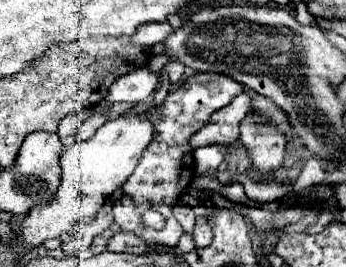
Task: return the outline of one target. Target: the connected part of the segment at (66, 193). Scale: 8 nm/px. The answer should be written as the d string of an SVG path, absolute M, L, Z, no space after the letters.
M127 112L115 120L105 122L89 140L71 146L63 146L61 152L61 186L51 200L33 206L31 212L19 224L19 242L41 246L49 238L61 238L69 234L79 222L93 220L103 208L105 200L125 184L141 160L143 150L153 138L153 124L145 112Z

